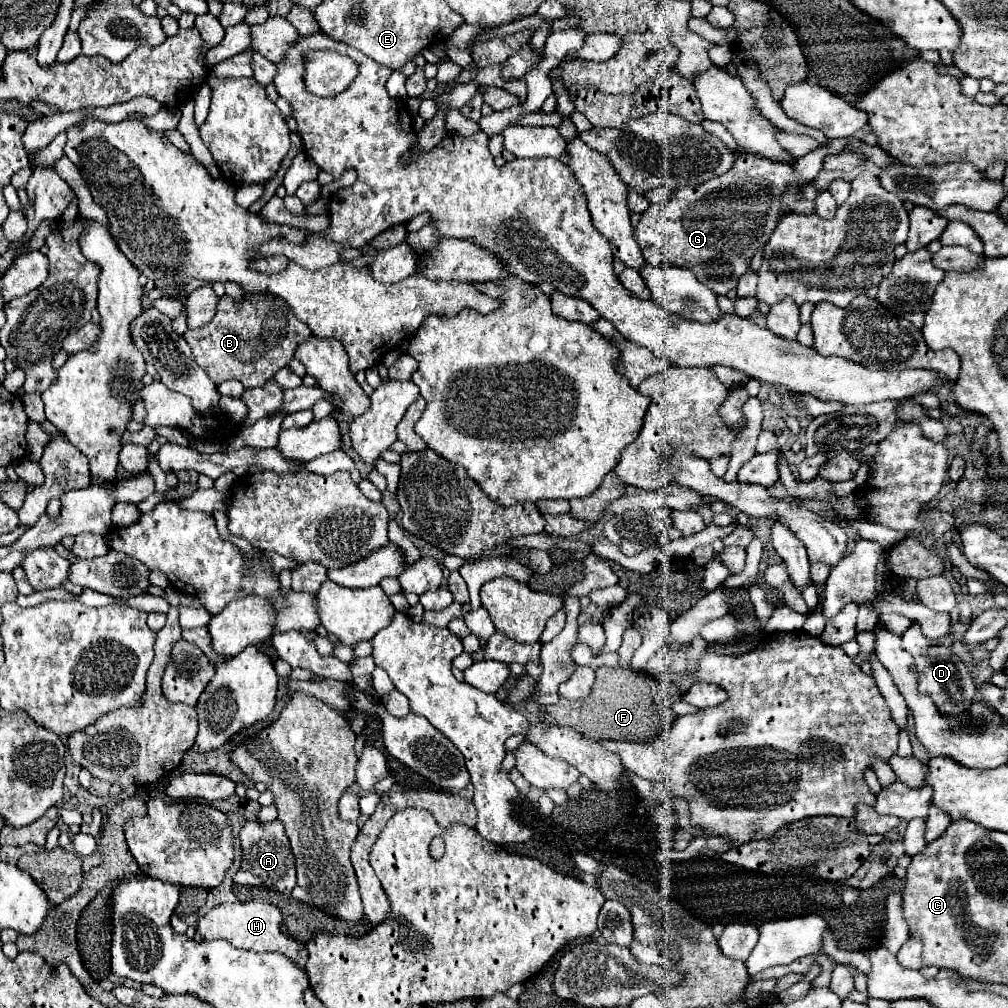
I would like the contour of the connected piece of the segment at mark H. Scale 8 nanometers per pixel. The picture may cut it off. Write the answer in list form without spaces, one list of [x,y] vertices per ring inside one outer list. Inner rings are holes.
[[[249,901],[249,903],[221,903],[213,907],[207,915],[203,915],[197,923],[197,931],[203,935],[205,941],[211,939],[227,939],[231,945],[239,945],[243,949],[251,951],[277,951],[289,955],[297,965],[305,967],[305,945],[289,939],[281,933],[281,913],[275,905],[271,903],[259,903],[259,901]]]

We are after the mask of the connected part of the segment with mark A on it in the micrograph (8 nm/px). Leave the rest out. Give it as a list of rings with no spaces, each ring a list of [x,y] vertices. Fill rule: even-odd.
[[[245,821],[245,825],[239,831],[239,837],[243,847],[243,857],[239,871],[233,875],[233,883],[267,887],[289,895],[295,885],[295,865],[293,865],[293,853],[289,849],[289,839],[283,833],[281,821],[271,821],[271,823]]]

